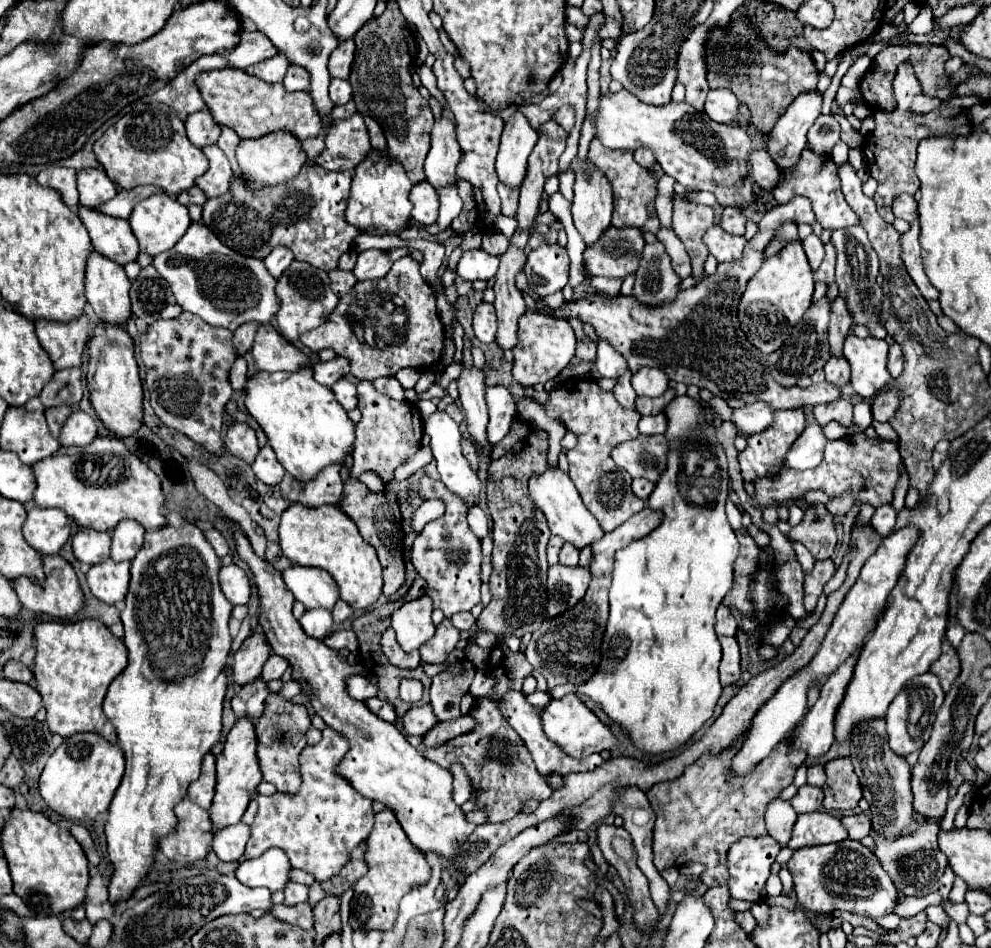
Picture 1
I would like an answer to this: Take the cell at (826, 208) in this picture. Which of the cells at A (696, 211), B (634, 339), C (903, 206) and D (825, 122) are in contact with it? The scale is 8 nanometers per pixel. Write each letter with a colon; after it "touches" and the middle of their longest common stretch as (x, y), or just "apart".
A: apart
B: touches (802, 196)
C: apart
D: touches (817, 153)

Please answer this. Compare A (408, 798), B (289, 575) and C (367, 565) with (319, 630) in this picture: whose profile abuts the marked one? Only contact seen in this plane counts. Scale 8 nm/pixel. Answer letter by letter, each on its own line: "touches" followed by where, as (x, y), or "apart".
A: touches (306, 633)
B: touches (319, 607)
C: apart

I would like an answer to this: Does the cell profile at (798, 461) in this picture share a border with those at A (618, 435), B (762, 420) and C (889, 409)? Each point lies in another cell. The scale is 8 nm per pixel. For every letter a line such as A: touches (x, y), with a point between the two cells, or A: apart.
A: apart
B: apart
C: apart

